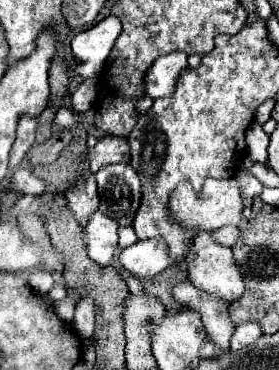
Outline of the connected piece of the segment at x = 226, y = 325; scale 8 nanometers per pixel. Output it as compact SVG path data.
M182 280L172 288L172 296L178 302L184 302L188 308L200 312L204 328L208 338L220 348L230 348L230 336L234 332L234 324L228 316L228 304L220 302L220 298L212 298L210 294L204 294L198 286L192 286L192 282Z

